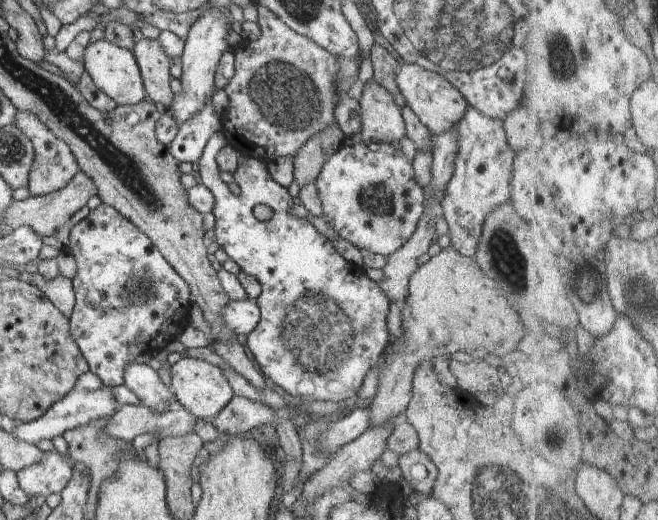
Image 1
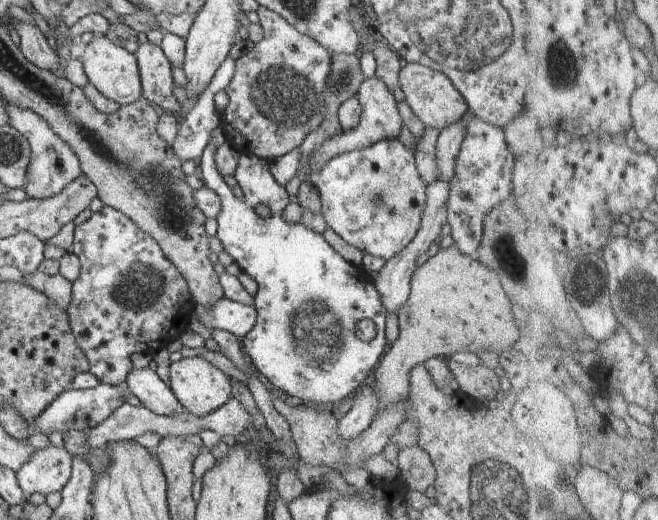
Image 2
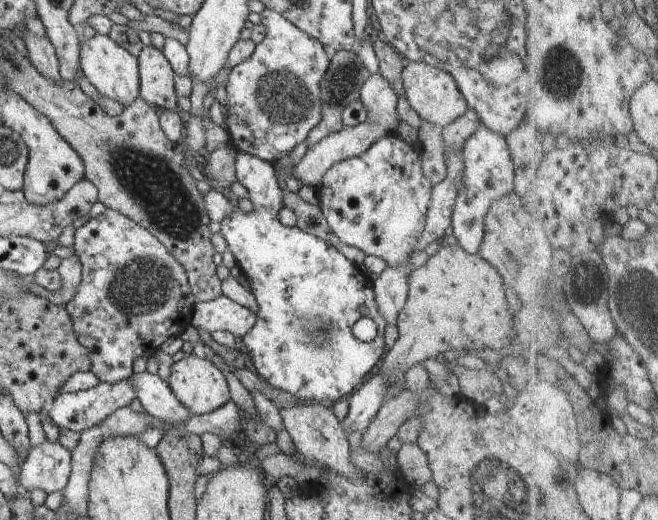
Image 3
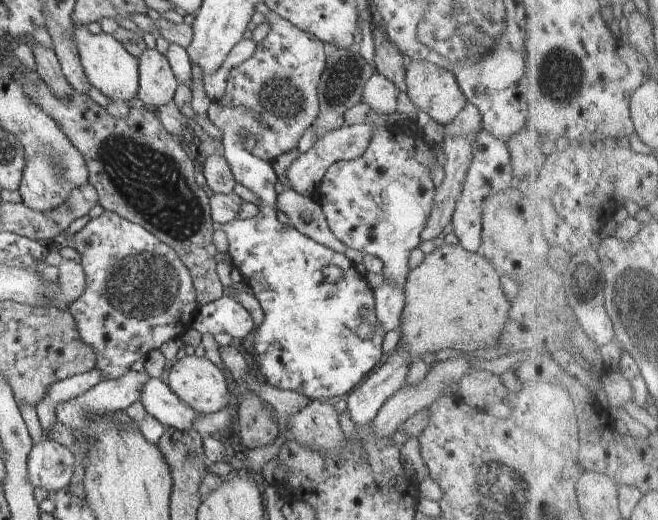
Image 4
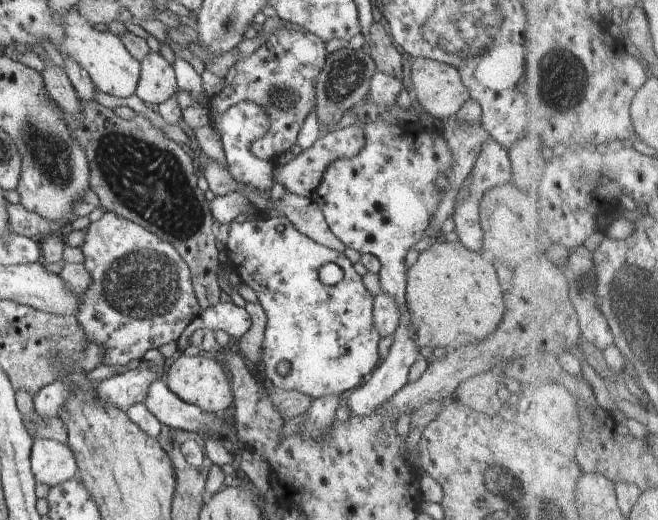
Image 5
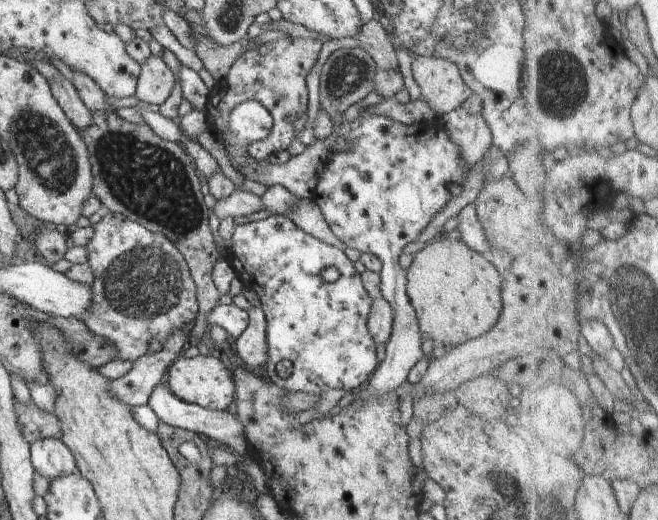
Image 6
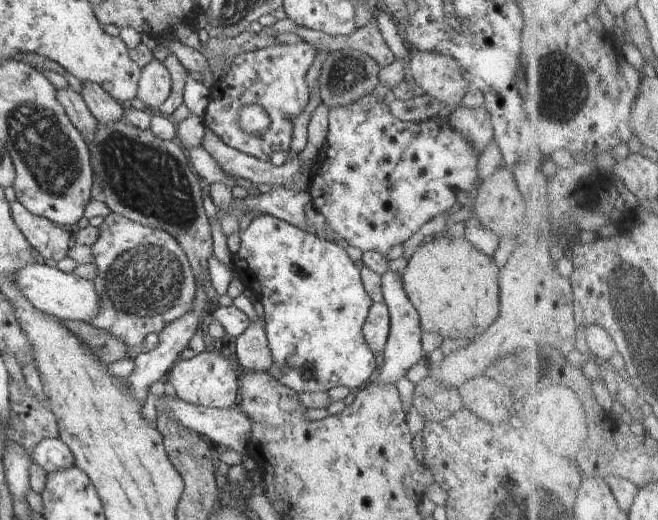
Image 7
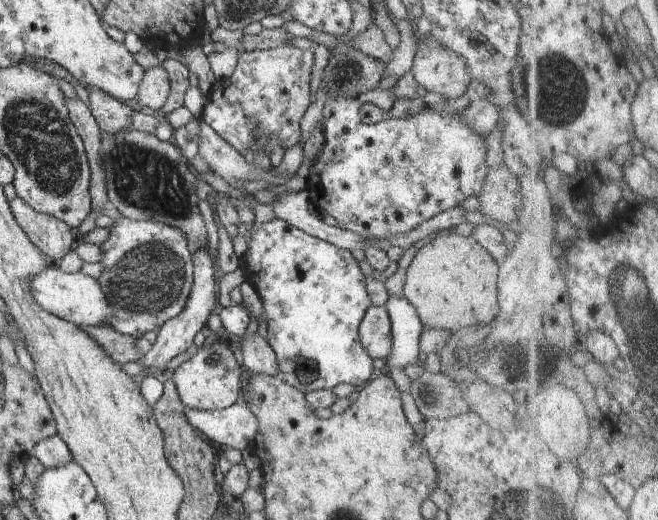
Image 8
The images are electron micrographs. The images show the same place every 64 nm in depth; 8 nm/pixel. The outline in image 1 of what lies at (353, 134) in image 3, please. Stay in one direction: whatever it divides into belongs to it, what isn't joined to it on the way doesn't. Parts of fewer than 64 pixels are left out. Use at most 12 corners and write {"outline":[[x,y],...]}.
{"outline":[[376,80],[363,84],[361,131],[345,144],[399,144],[401,109]]}

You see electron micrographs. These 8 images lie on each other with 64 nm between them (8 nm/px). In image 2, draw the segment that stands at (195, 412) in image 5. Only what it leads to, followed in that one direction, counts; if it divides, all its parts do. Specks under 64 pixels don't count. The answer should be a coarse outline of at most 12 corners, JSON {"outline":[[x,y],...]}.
{"outline":[[132,367],[126,386],[152,414],[187,413],[149,367]]}

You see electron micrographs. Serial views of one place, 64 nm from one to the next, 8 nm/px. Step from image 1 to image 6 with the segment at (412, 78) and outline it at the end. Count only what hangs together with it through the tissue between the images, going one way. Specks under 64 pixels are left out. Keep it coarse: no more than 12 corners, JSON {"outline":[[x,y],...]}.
{"outline":[[416,55],[412,76],[438,112],[470,96],[458,66]]}

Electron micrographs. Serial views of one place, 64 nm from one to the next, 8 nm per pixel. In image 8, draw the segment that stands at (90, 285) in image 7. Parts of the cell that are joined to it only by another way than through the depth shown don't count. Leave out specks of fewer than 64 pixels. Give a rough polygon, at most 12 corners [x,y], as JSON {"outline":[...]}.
{"outline":[[56,264],[30,278],[44,310],[79,327],[110,328],[97,279]]}

